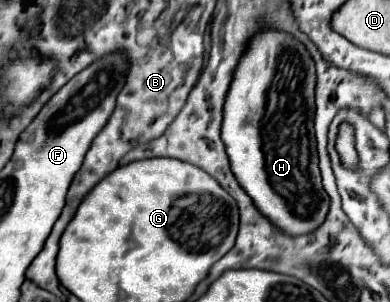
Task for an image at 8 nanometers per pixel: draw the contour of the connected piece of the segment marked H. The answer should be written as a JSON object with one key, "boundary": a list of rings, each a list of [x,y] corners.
{"boundary":[[[264,30],[260,32],[260,36],[256,36],[256,40],[252,40],[248,56],[240,58],[240,68],[236,68],[236,76],[224,104],[222,140],[228,148],[236,180],[240,180],[244,192],[252,196],[256,208],[260,208],[264,216],[268,216],[278,228],[284,228],[284,232],[292,236],[316,230],[328,214],[328,194],[322,188],[316,156],[316,138],[312,132],[316,110],[314,82],[316,70],[306,48],[286,32]]]}

